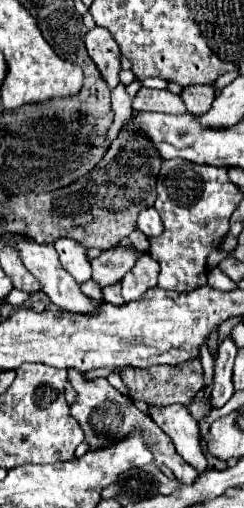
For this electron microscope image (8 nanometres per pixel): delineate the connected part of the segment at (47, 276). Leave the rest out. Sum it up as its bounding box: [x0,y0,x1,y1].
[17,236,99,314]

